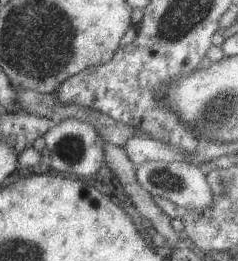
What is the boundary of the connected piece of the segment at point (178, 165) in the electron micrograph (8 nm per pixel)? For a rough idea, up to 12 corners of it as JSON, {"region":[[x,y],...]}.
{"region":[[135,165],[140,188],[191,211],[214,195],[197,165]]}

